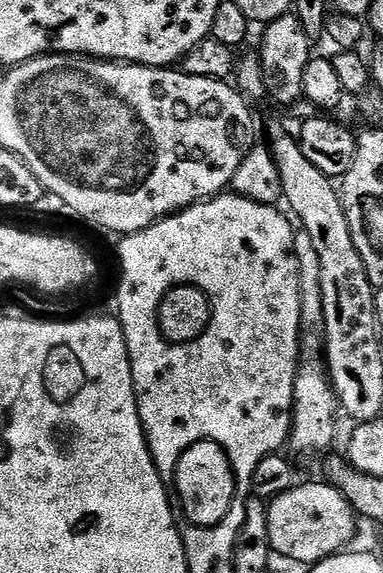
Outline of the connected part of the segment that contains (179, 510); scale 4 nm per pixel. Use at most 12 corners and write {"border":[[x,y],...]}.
{"border":[[217,443],[183,449],[167,498],[175,525],[212,529],[244,500]]}

